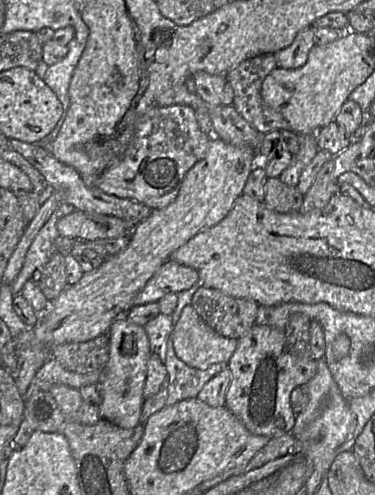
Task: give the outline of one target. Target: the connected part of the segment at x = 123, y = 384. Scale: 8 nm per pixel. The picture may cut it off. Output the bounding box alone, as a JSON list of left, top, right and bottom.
[98,316,152,429]

